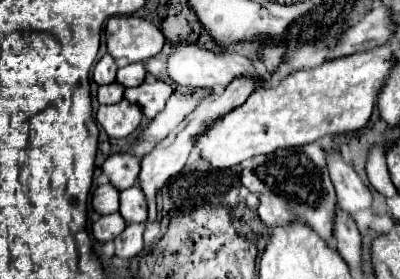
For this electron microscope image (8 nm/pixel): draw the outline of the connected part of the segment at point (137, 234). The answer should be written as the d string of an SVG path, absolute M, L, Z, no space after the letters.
M128 224L124 228L124 232L114 240L118 258L134 258L142 252L142 248L144 248L144 242L142 242L144 226L146 224Z

